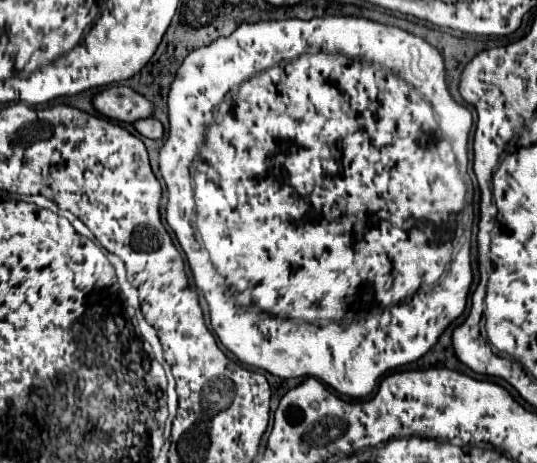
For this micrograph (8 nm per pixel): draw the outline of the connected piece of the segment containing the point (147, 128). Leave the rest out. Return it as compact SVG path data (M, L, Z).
M153 116L147 118L147 120L137 120L133 126L145 138L151 138L151 140L161 140L163 138L163 124Z

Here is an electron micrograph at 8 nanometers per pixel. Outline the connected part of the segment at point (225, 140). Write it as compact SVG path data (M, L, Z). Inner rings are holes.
M323 16L323 18L313 18L313 20L299 20L299 18L291 18L291 20L277 20L277 22L259 22L259 24L243 24L239 26L229 38L223 40L215 40L215 44L209 44L207 48L199 48L195 52L191 52L191 56L187 56L187 60L183 60L173 84L171 84L171 92L169 92L169 138L163 144L161 152L159 152L159 168L163 174L163 180L167 184L167 192L169 192L169 202L167 202L167 222L169 226L175 230L183 252L189 260L189 266L193 270L193 280L195 286L203 292L207 304L209 304L209 318L211 318L211 328L215 330L215 334L219 336L219 340L223 342L223 346L227 350L231 350L243 364L255 366L255 368L263 368L279 378L301 378L301 376L313 376L329 386L333 386L337 392L351 396L351 398L363 398L367 394L371 394L371 390L375 388L377 380L387 372L393 370L397 366L409 364L419 360L441 336L441 332L463 314L465 304L467 304L467 294L473 282L473 274L471 274L471 223L467 226L458 224L461 210L472 202L474 189L471 178L468 174L468 150L467 138L469 138L469 130L471 130L471 122L473 116L467 108L463 108L461 104L457 104L445 84L445 64L441 54L423 38L413 36L401 28L395 26L385 26L367 18L353 18L353 16ZM389 314L389 324L381 324L381 316Z

